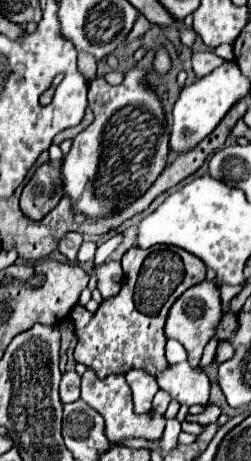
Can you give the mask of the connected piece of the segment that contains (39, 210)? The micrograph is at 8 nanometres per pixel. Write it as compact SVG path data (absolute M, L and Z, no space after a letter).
M47 162L35 170L33 178L23 188L21 210L27 218L41 220L57 206L61 198L63 198L63 186L59 176L59 164Z

